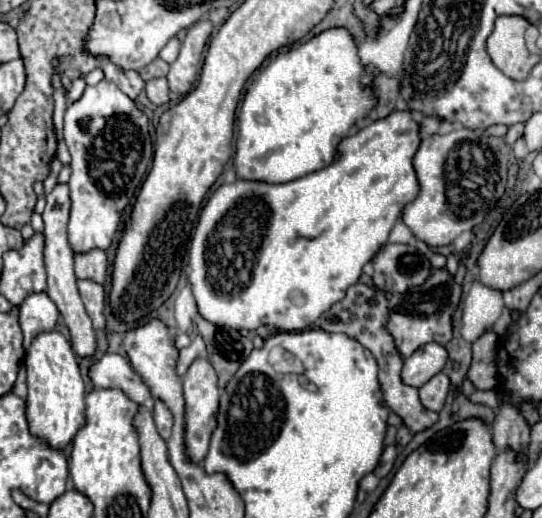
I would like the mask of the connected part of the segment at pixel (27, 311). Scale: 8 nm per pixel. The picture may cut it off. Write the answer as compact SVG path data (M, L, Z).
M45 292L29 294L19 308L19 324L21 324L23 336L25 336L23 346L27 348L39 332L53 330L57 316L59 316L59 310Z

